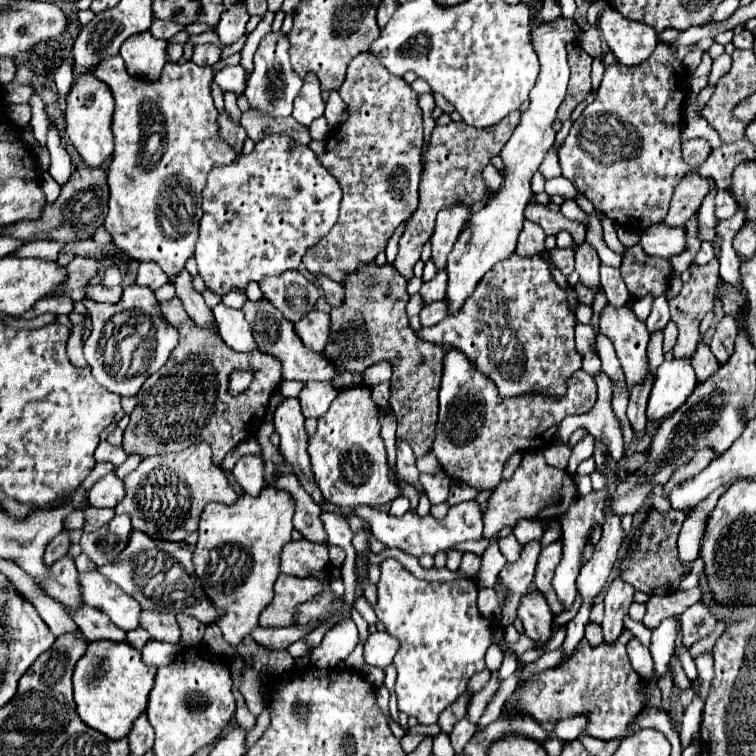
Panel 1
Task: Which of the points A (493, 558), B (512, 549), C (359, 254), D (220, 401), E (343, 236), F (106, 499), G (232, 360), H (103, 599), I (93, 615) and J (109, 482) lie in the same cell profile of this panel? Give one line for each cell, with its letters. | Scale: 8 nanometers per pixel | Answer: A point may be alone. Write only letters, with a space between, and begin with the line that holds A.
A
B
C E
D G
F J
H
I

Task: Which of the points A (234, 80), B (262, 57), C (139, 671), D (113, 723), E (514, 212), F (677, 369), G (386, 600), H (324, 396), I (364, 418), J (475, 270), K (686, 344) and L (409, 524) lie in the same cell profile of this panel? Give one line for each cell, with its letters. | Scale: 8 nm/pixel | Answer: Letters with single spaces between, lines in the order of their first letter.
A
B
C D
E J
F
G
H
I
K
L

